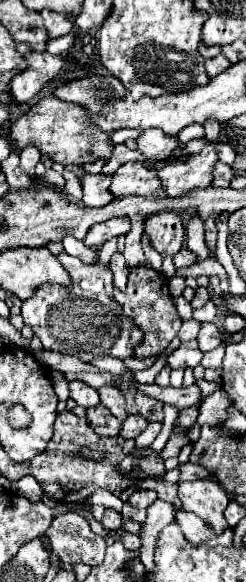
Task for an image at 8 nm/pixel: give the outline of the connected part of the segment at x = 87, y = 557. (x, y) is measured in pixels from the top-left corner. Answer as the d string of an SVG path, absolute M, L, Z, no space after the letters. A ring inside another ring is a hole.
M61 513L45 533L52 551L71 565L101 565L106 552L105 539L91 531L89 523L77 513Z

